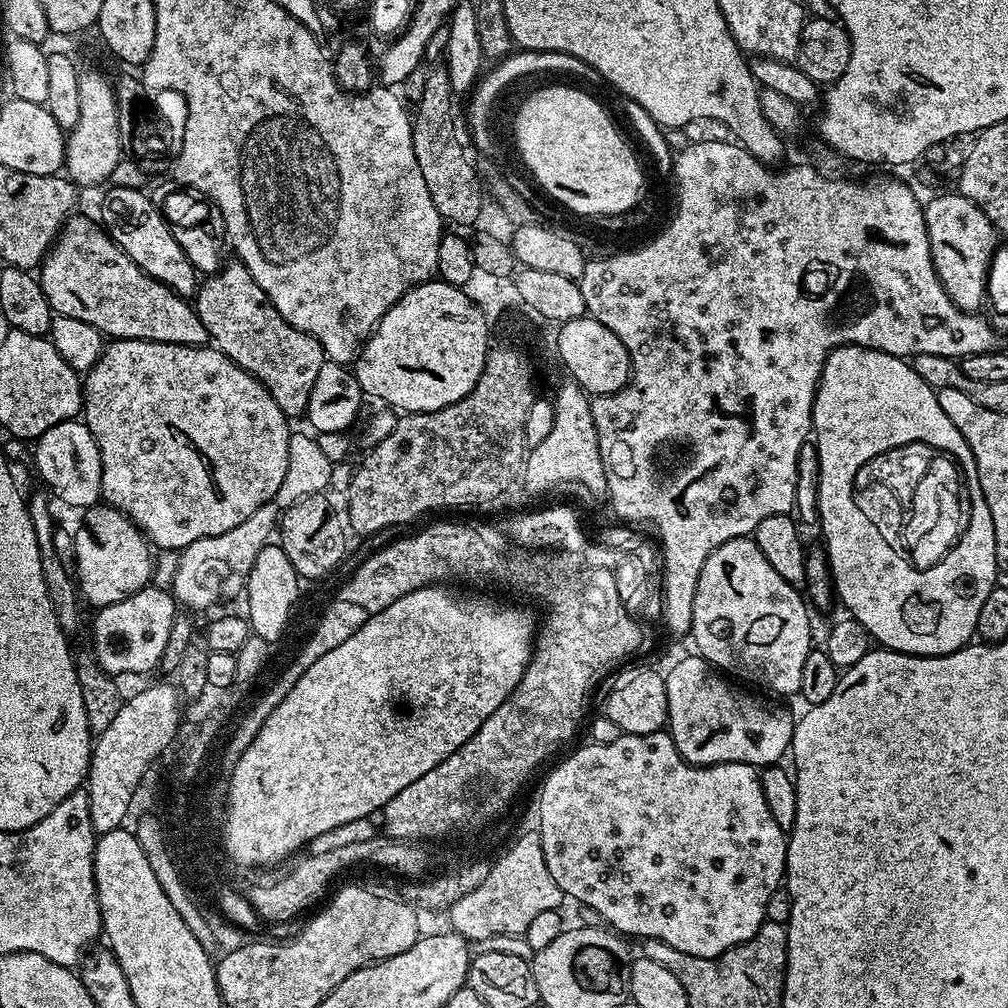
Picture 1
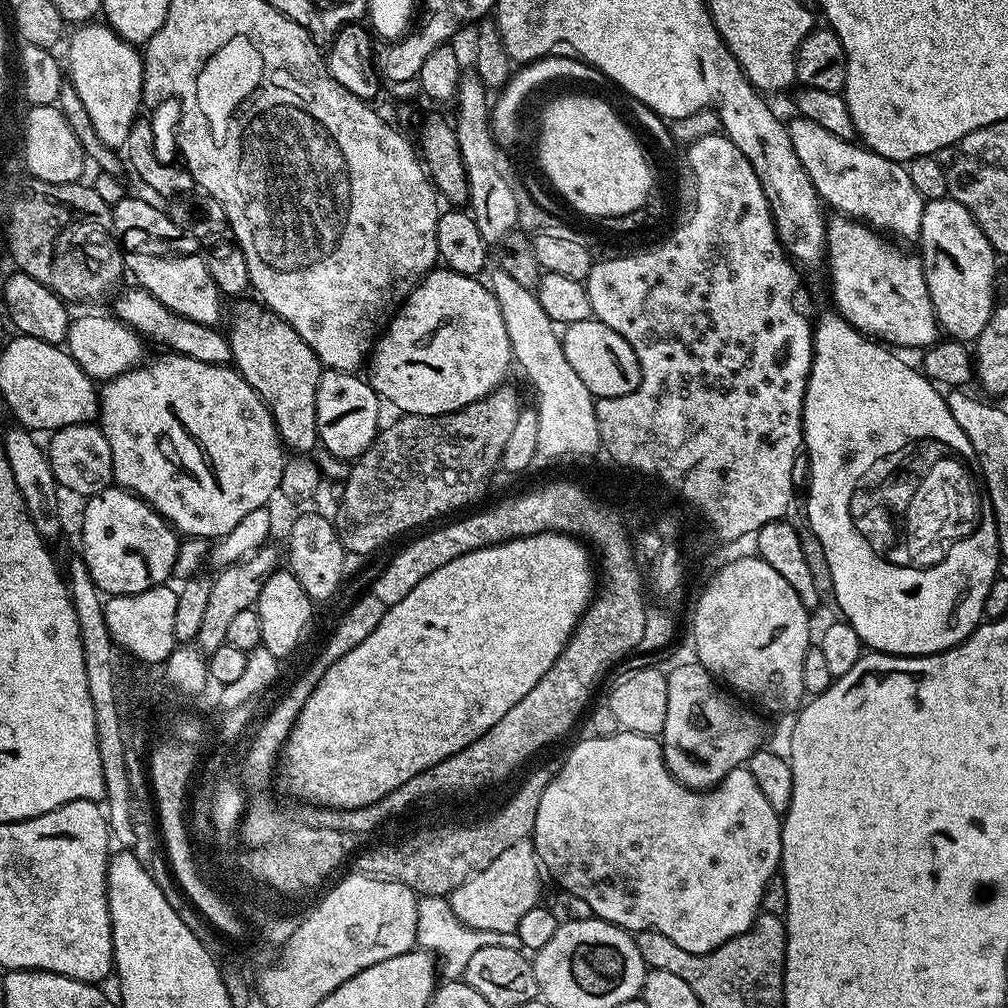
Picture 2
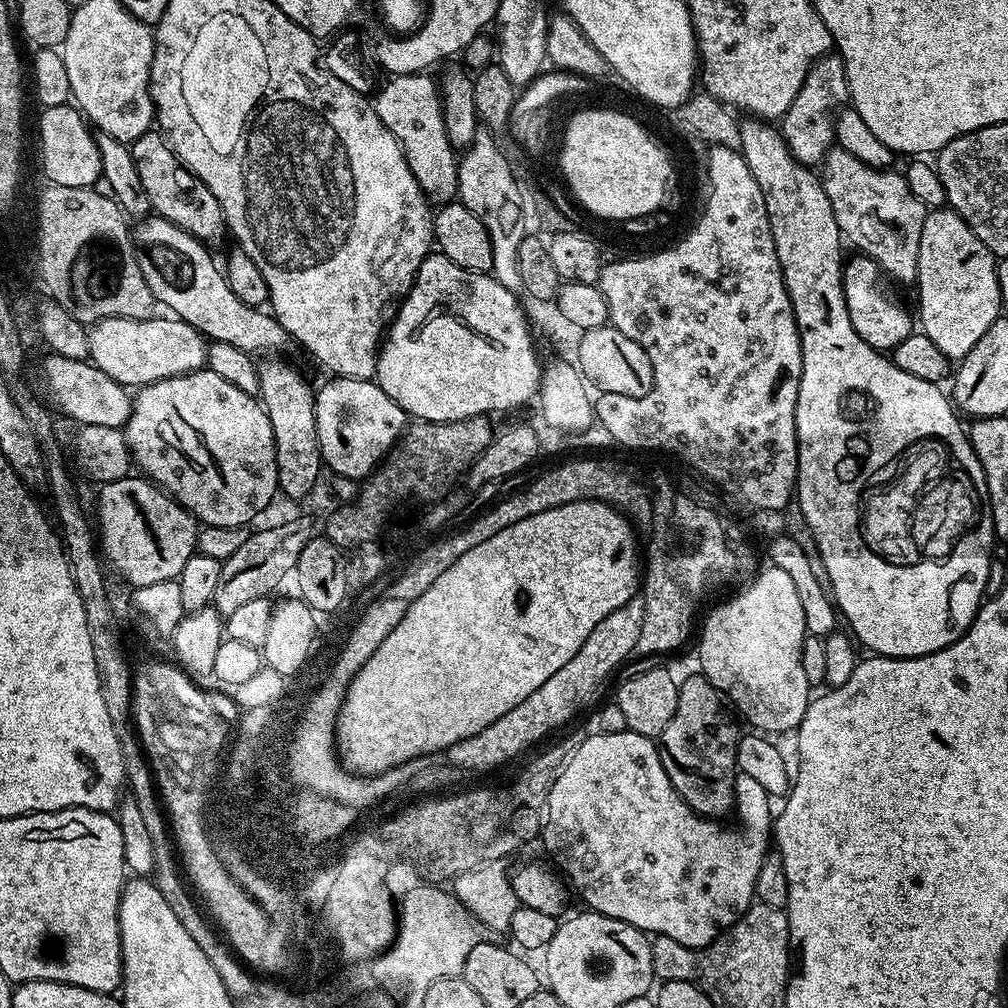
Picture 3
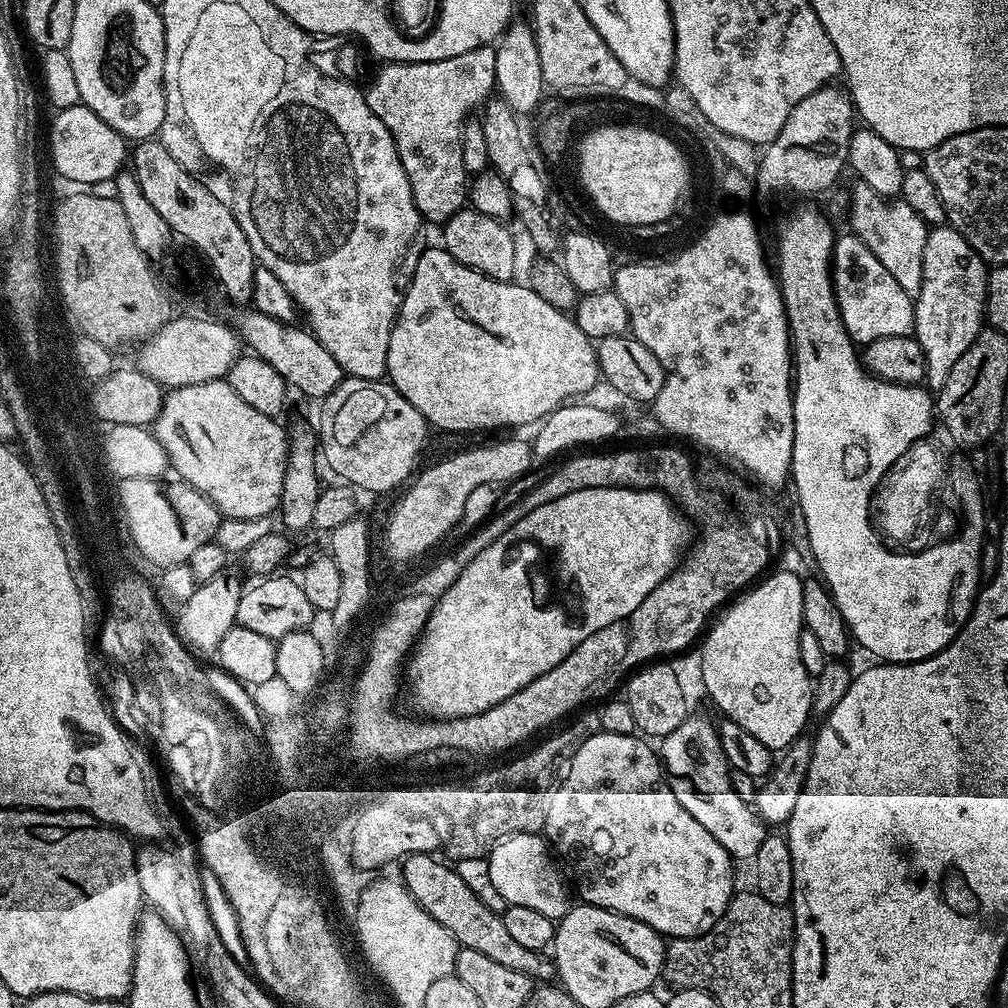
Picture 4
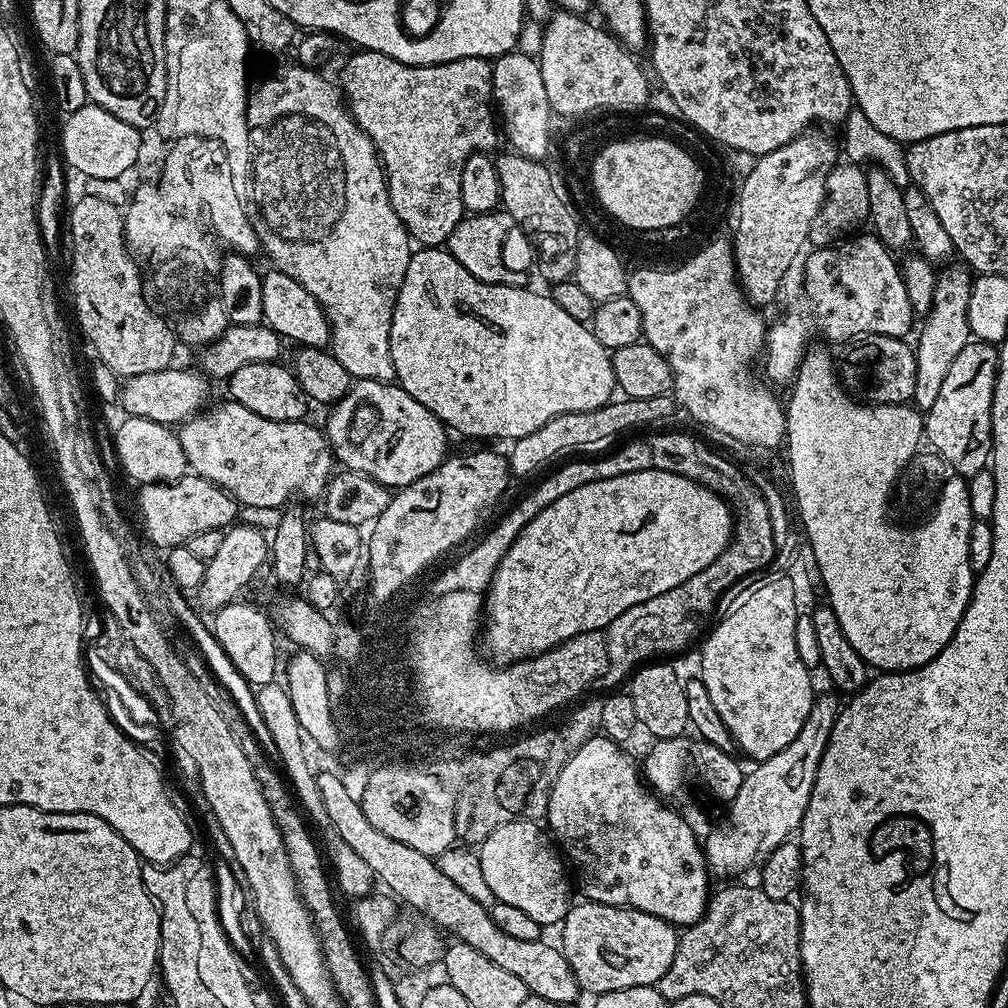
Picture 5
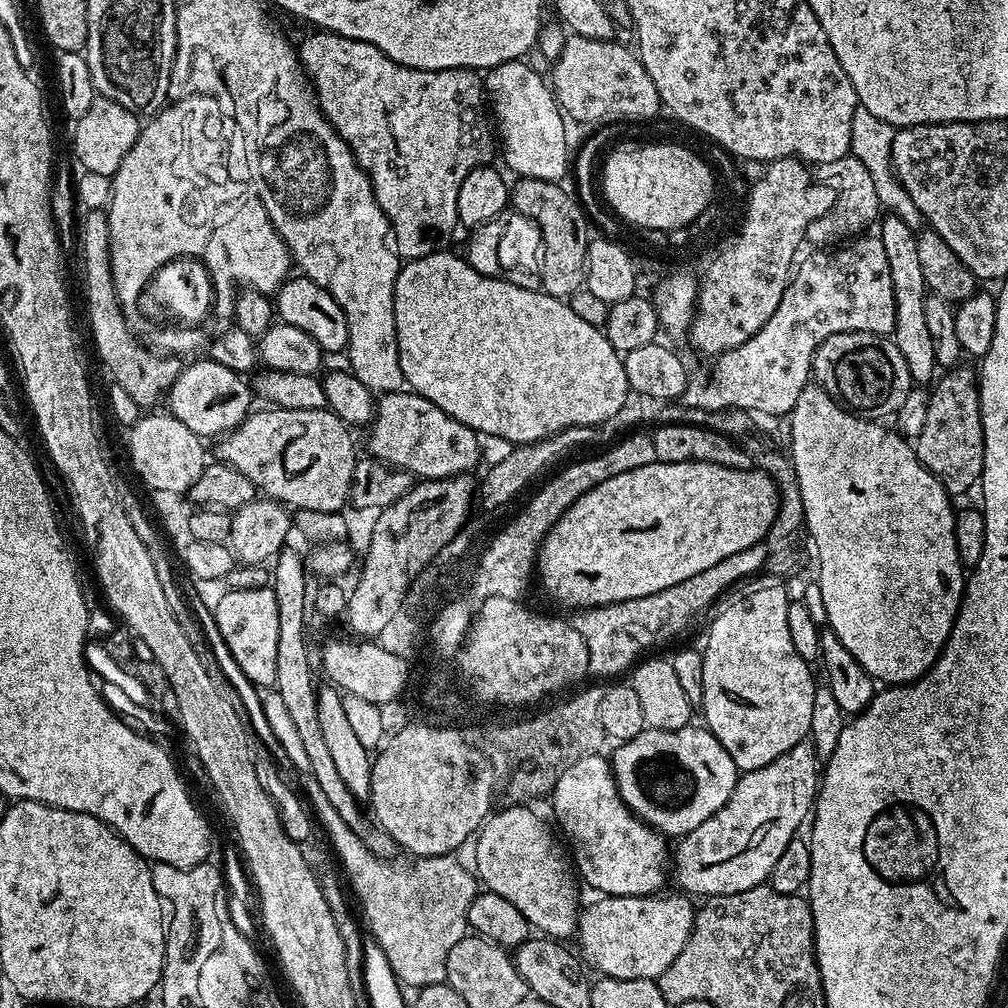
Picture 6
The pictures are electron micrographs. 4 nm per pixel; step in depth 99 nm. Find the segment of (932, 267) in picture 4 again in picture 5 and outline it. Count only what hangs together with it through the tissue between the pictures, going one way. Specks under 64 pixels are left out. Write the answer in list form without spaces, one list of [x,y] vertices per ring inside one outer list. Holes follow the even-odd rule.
[[[956,262],[949,263],[937,271],[934,302],[930,306],[928,315],[923,317],[921,324],[924,325],[920,328],[920,337],[916,342],[914,341],[917,370],[911,403],[924,414],[937,401],[942,382],[945,381],[946,374],[949,373],[950,366],[954,363],[954,358],[970,341],[968,311],[970,310],[970,294],[974,276],[967,267],[954,263]]]

